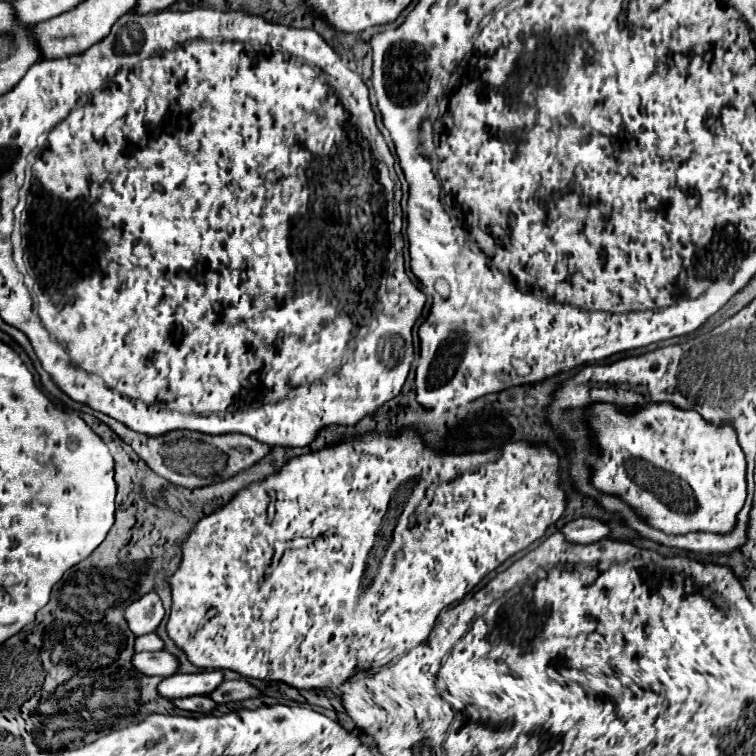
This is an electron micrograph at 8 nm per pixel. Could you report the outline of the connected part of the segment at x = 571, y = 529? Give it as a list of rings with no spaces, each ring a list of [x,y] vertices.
[[[582,517],[582,519],[574,519],[574,521],[566,523],[562,527],[562,533],[566,535],[568,541],[574,541],[574,543],[596,543],[610,535],[610,527],[608,527],[608,523],[604,523],[600,519]]]

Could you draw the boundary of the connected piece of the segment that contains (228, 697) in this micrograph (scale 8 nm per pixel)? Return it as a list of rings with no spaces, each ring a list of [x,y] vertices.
[[[246,679],[224,681],[212,693],[208,693],[208,697],[212,697],[212,701],[216,701],[218,705],[224,705],[230,701],[244,701],[244,699],[250,699],[256,695],[260,695],[260,693]]]

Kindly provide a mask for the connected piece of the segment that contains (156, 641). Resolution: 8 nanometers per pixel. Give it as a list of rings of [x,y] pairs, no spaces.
[[[148,633],[148,635],[142,635],[142,637],[136,637],[134,641],[134,651],[160,651],[164,647],[162,639],[156,635],[156,633]]]

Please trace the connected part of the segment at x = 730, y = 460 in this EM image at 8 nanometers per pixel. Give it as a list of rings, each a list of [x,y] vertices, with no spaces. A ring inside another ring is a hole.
[[[596,403],[588,409],[588,419],[600,445],[600,457],[590,457],[594,465],[592,485],[596,489],[610,495],[620,495],[646,517],[646,523],[664,533],[728,533],[734,527],[736,515],[746,499],[746,461],[738,445],[736,431],[730,425],[710,425],[698,413],[694,421],[694,411],[682,411],[670,403],[646,405],[636,415],[624,415],[616,405]]]

